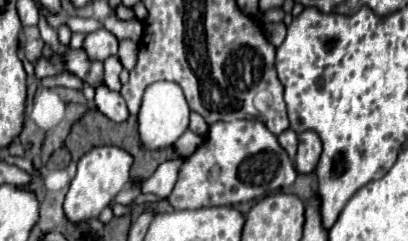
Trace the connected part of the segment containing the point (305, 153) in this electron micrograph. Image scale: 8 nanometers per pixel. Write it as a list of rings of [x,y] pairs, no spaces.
[[[312,130],[308,132],[302,132],[298,136],[298,154],[296,154],[296,170],[300,174],[310,174],[316,164],[318,164],[318,158],[322,154],[322,142],[320,142],[320,136]]]

